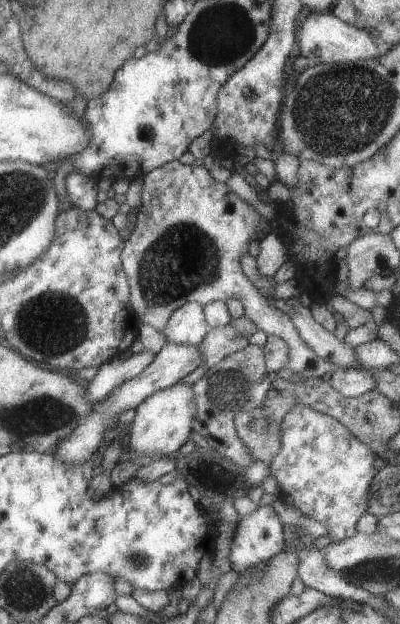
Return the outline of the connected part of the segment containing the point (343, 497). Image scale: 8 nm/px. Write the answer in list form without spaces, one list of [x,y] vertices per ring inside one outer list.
[[[295,404],[284,413],[280,423],[279,453],[269,463],[270,475],[279,483],[279,499],[290,503],[298,512],[326,523],[331,541],[341,541],[356,532],[356,523],[366,511],[371,480],[379,466],[376,455],[364,443],[352,436],[336,419],[319,413],[305,404]]]

